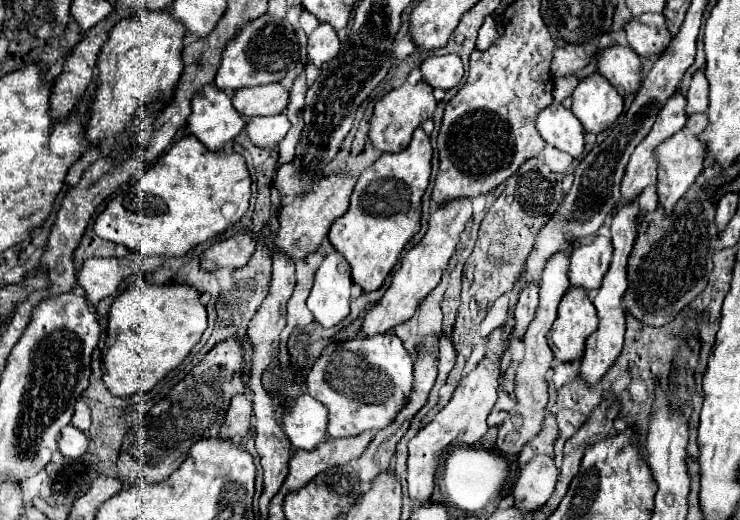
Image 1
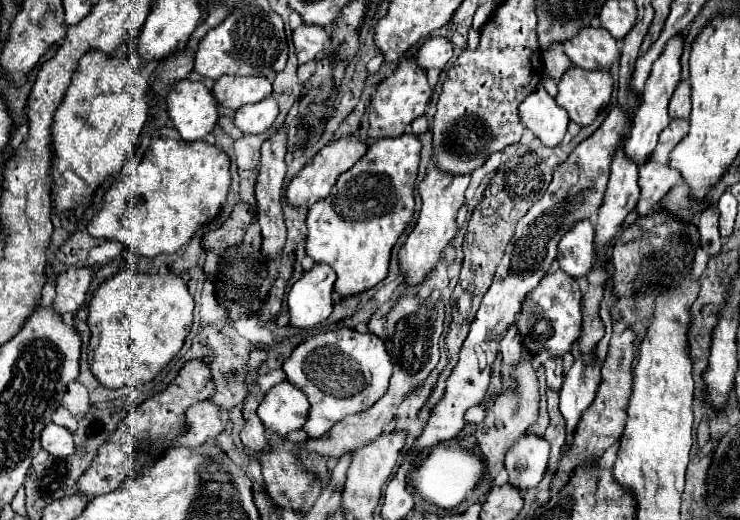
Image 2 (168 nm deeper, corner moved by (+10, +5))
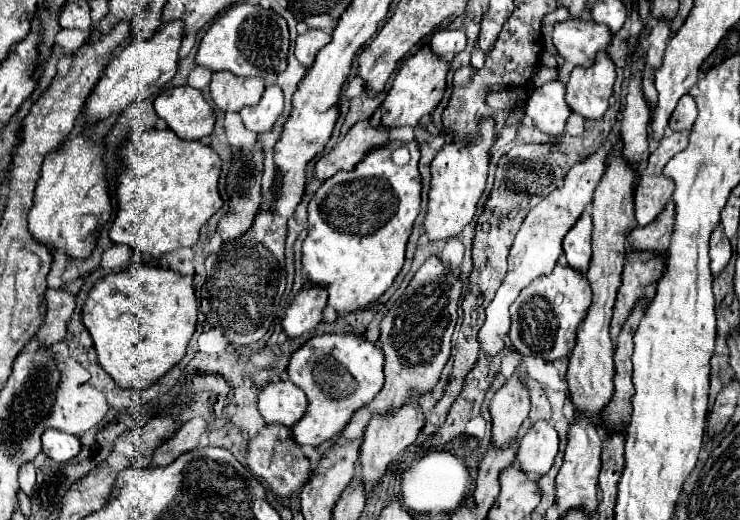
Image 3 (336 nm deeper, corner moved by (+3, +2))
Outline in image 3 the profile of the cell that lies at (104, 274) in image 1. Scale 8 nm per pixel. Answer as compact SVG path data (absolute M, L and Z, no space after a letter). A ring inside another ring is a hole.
M49 288L45 292L45 320L39 332L35 334L39 346L49 348L55 342L61 342L65 338L67 322L75 310L75 296L63 290L53 290Z

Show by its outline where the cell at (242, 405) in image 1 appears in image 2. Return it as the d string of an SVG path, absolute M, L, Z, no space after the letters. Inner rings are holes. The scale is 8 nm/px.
M202 401L190 407L190 411L186 411L186 423L188 423L188 433L178 437L174 445L200 447L224 431L228 417L212 401Z

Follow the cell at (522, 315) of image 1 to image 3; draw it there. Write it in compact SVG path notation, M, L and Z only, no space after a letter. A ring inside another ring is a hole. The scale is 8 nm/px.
M513 374L489 404L491 414L491 446L507 448L517 436L529 414L529 392Z

